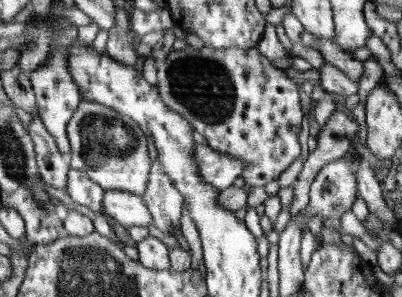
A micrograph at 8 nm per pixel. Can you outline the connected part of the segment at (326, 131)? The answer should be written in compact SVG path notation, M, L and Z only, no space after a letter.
M334 111L328 118L319 132L318 147L310 152L302 172L293 184L294 196L288 208L292 217L297 217L300 210L309 204L310 188L320 170L330 162L343 159L346 153L352 151L351 146L359 130L357 122L348 118L344 112Z

